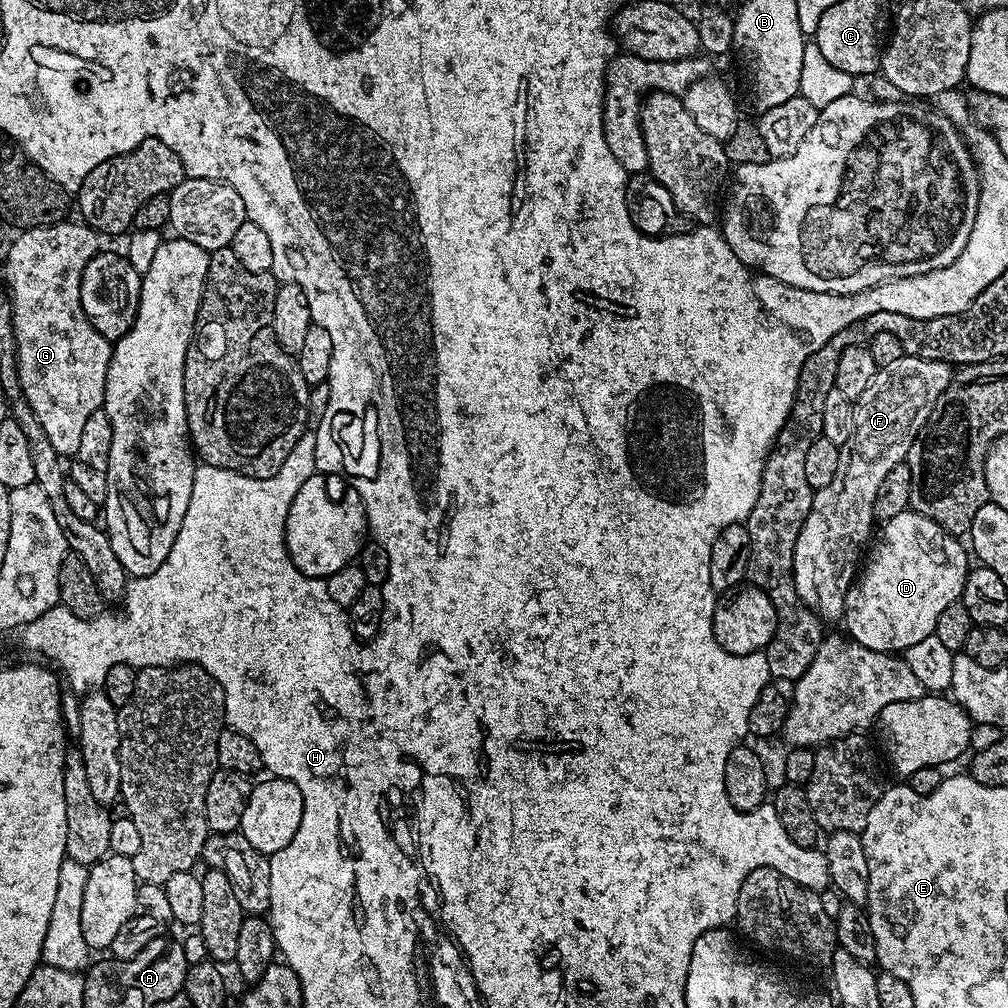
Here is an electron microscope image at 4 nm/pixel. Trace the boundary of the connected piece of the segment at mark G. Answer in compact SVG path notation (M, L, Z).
M72 218L54 226L26 228L17 236L20 237L9 246L8 257L4 260L4 280L8 283L9 297L7 296L7 299L12 306L12 329L16 335L16 369L20 379L20 396L30 406L34 418L38 418L38 426L42 426L42 430L46 432L46 438L50 440L50 446L54 446L54 450L61 458L68 458L68 456L72 458L76 455L82 439L82 429L86 427L86 421L90 418L90 414L103 409L106 374L110 370L110 358L112 357L112 349L114 347L113 341L108 340L102 334L98 334L98 330L94 330L90 318L86 318L86 310L82 310L82 294L80 293L82 270L86 270L86 262L90 262L90 258L94 258L96 253L101 251L101 237L89 224L77 222Z

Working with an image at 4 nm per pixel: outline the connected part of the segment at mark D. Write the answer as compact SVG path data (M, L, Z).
M911 510L890 518L883 528L876 549L867 553L846 594L842 624L848 627L847 635L870 650L903 654L914 642L933 635L938 614L959 601L970 571L970 552L942 526Z

